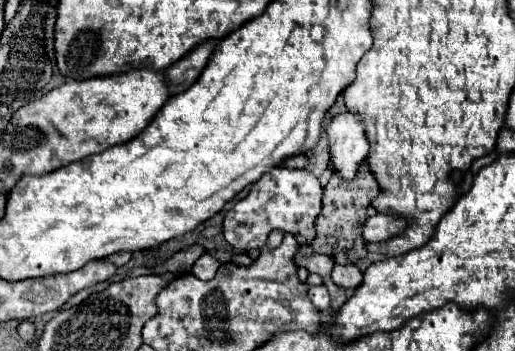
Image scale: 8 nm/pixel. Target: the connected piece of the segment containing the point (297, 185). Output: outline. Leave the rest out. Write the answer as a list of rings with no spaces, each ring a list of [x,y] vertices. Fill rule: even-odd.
[[[272,168],[258,182],[246,198],[238,200],[234,208],[224,218],[224,238],[230,246],[238,250],[262,248],[272,230],[290,232],[296,236],[298,244],[310,244],[314,238],[314,220],[322,210],[322,186],[320,180],[310,170],[292,168]]]

